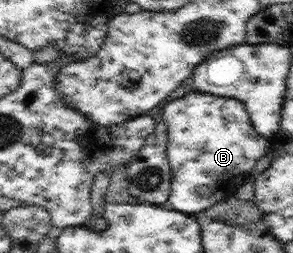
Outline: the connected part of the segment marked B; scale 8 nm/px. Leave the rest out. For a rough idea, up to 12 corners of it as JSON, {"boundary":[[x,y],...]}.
{"boundary":[[195,90],[165,105],[162,206],[196,216],[266,155],[244,104]]}

